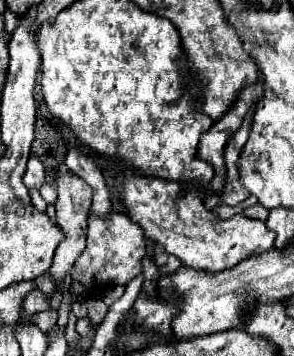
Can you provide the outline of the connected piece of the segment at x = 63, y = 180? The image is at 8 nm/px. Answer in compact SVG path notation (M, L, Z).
M57 171L57 195L59 195L57 197L57 203L55 203L55 207L57 207L57 225L63 229L65 239L59 243L59 247L55 251L55 257L53 257L53 265L49 269L49 277L51 277L51 281L55 285L61 283L65 277L71 275L77 257L85 249L87 223L89 223L89 207L91 207L93 191L89 191L89 185L81 177L71 175L71 173L59 173Z

